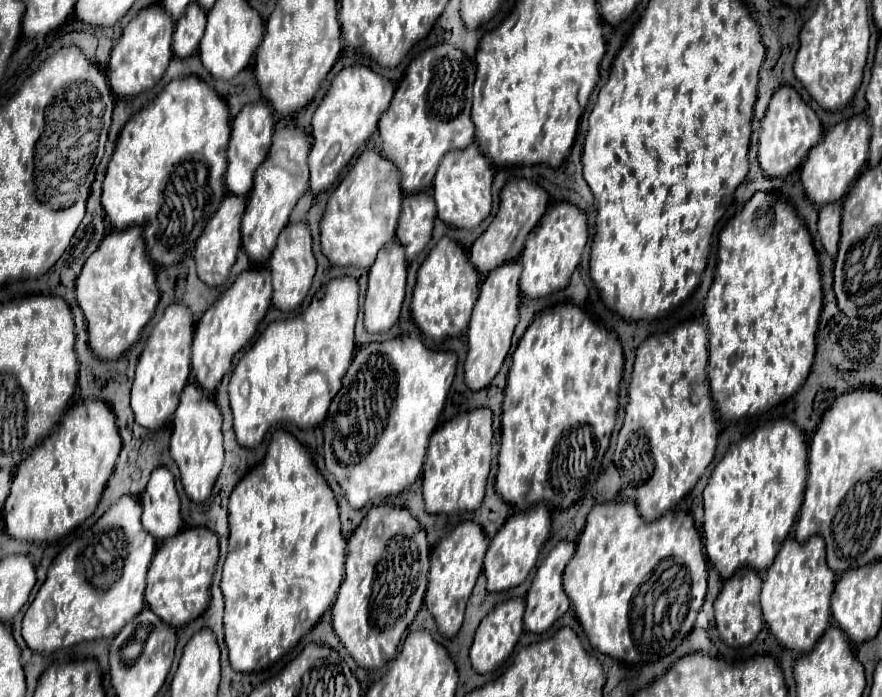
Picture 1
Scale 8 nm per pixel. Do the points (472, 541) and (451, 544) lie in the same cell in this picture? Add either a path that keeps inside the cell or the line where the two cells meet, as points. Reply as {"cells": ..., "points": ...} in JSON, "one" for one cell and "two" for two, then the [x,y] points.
{"cells":"one","points":[[463,532]]}

